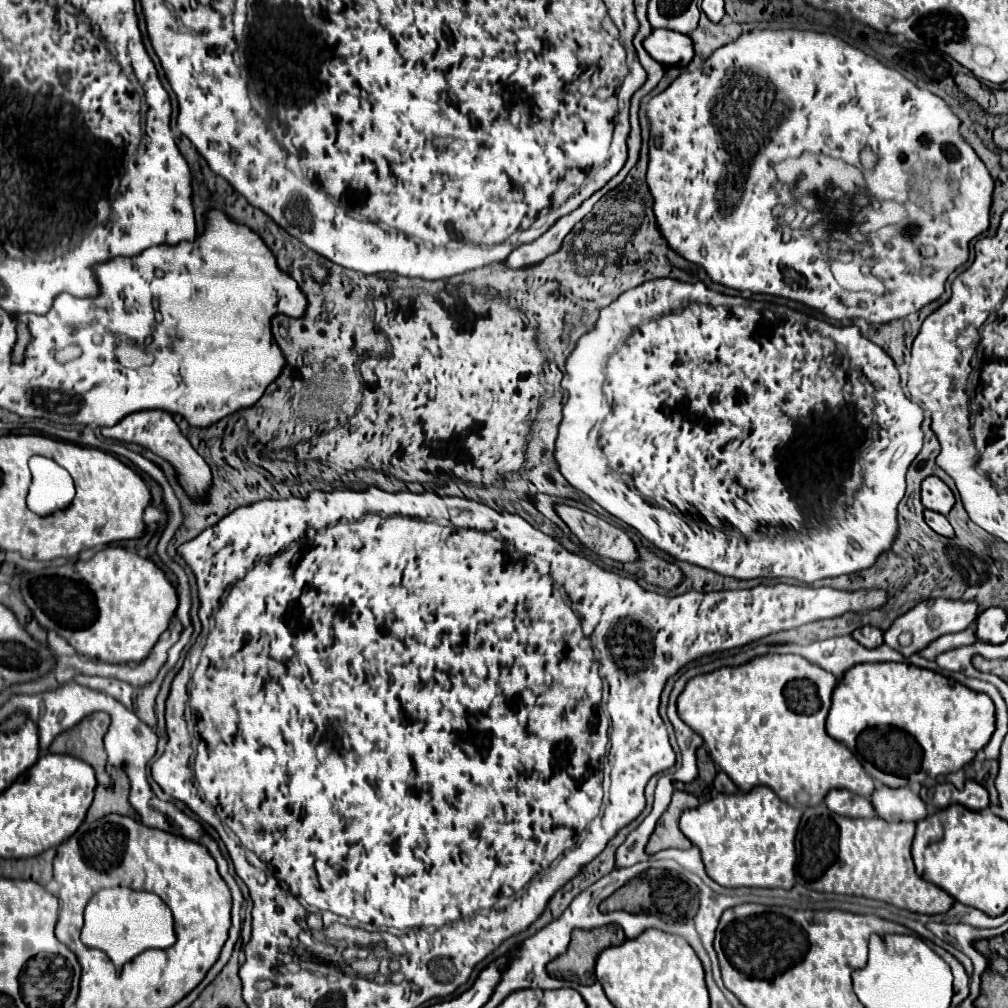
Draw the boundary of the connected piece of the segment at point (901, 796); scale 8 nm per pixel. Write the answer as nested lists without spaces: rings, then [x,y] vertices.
[[[880,786],[870,796],[870,802],[872,802],[876,814],[888,822],[892,822],[892,820],[918,822],[920,818],[926,816],[924,802],[910,788]]]

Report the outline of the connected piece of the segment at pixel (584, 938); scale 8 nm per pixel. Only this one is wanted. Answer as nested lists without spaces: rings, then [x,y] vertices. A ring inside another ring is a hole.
[[[608,924],[592,930],[574,930],[568,950],[548,962],[546,970],[552,978],[572,980],[578,984],[594,984],[594,960],[596,956],[614,944],[624,940],[622,928],[618,924]]]

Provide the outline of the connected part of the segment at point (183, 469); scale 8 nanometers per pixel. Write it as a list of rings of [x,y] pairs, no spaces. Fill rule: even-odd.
[[[144,410],[144,412],[128,414],[116,426],[102,428],[102,436],[104,438],[112,438],[112,440],[120,440],[120,442],[132,442],[132,444],[138,444],[138,446],[144,446],[144,448],[152,450],[156,456],[164,458],[168,464],[172,464],[172,468],[176,468],[174,472],[176,472],[178,484],[188,494],[188,498],[192,498],[196,502],[204,502],[204,498],[208,498],[206,494],[208,494],[208,490],[212,486],[210,466],[192,448],[192,444],[182,436],[178,424],[174,422],[174,418],[168,412],[162,412],[162,410]]]

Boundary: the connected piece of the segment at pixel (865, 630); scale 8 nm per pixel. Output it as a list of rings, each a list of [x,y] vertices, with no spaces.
[[[862,626],[862,628],[854,630],[852,638],[866,648],[874,648],[874,646],[880,646],[884,642],[882,640],[882,630],[874,628],[874,626]]]

